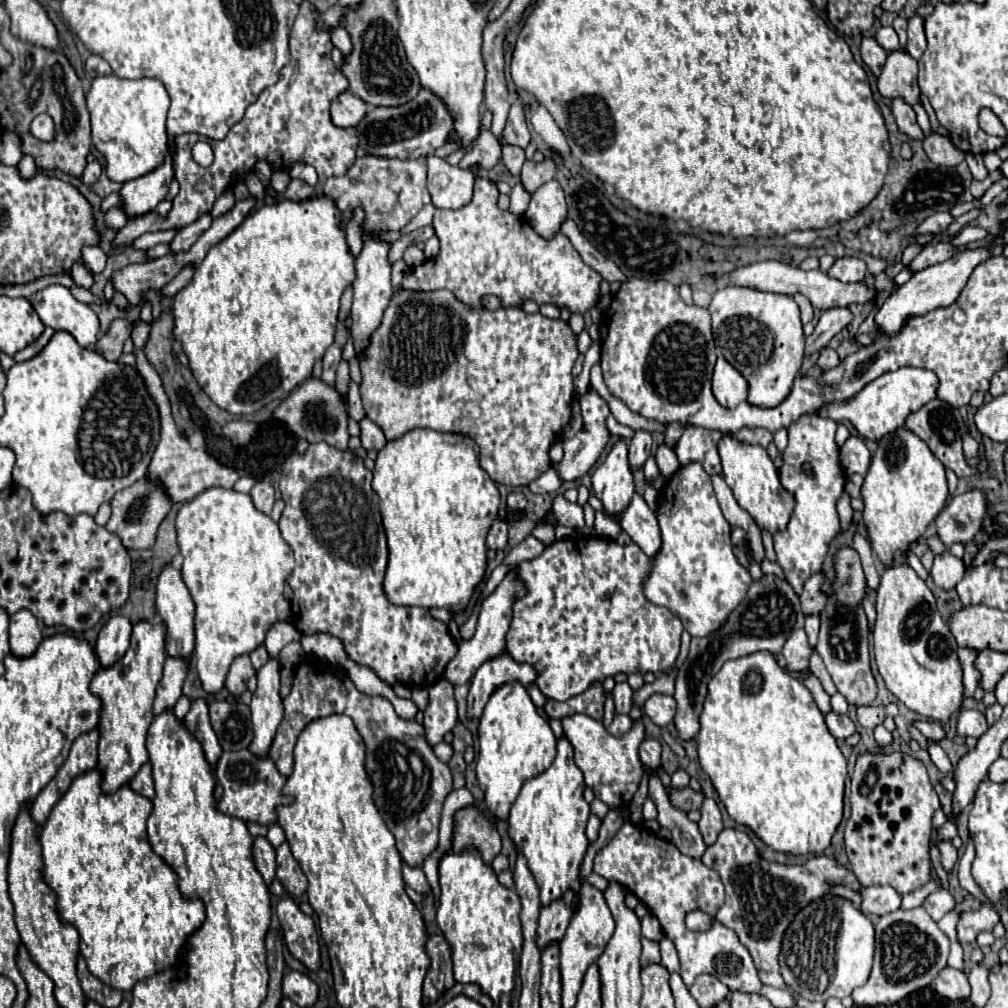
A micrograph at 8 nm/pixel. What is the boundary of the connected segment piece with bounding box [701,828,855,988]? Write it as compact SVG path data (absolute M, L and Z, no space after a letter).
M725 828L717 842L709 846L703 854L703 864L715 868L725 884L727 898L725 904L717 912L717 920L727 928L735 930L741 944L751 952L755 968L763 984L775 988L787 988L779 974L779 948L783 932L787 930L793 916L799 912L801 904L809 904L827 894L827 882L835 884L853 884L855 874L843 866L839 866L829 856L815 856L805 864L777 864L765 862L751 838L733 828Z

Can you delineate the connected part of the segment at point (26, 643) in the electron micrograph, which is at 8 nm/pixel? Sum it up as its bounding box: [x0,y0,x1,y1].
[9,610,43,658]

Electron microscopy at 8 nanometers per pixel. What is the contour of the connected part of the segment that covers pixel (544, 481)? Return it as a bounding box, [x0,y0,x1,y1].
[529,468,561,494]

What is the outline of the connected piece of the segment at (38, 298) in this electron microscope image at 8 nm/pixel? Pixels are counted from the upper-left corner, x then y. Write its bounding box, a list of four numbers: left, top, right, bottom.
[33,286,99,346]

